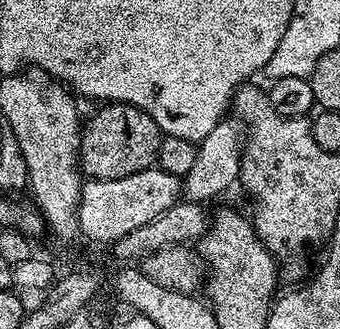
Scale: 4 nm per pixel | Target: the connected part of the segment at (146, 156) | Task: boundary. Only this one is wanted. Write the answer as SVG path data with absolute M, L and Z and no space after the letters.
M106 103L82 130L80 168L87 178L95 181L124 179L136 171L151 168L157 162L164 136L162 129L144 110L135 105Z

